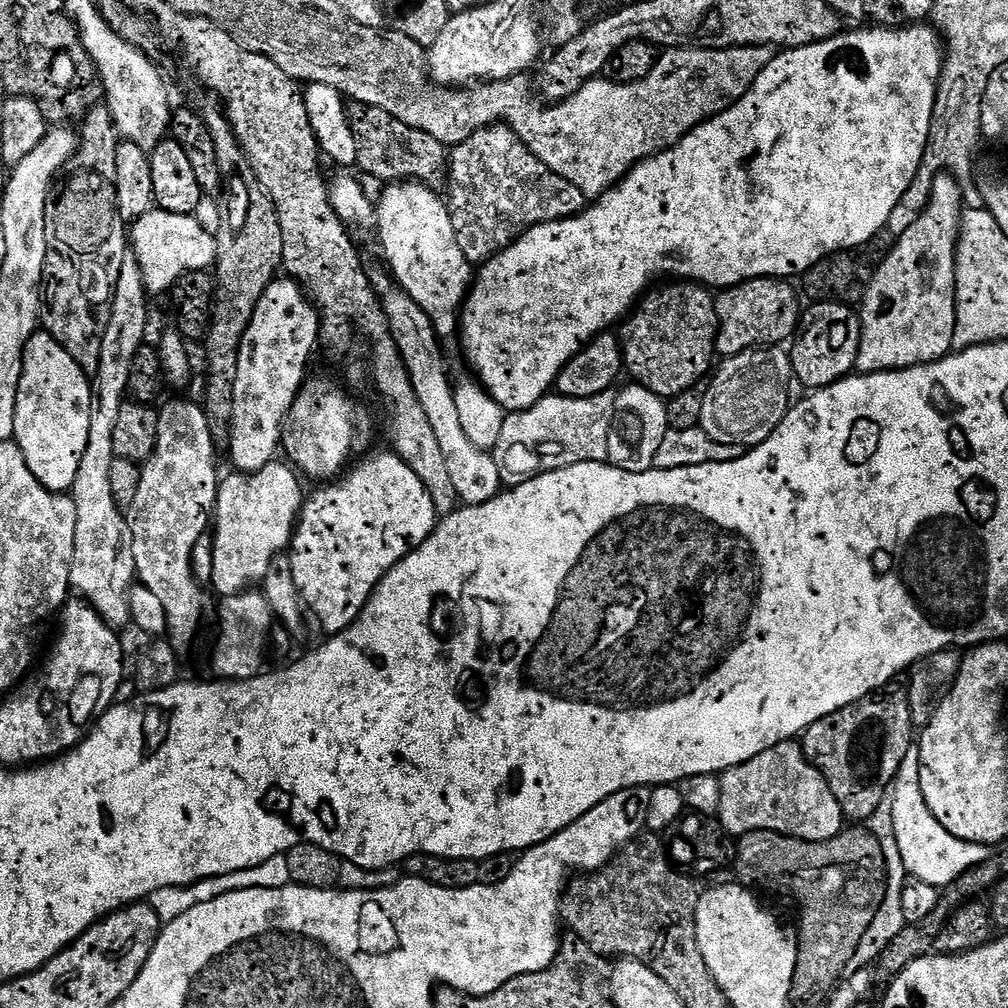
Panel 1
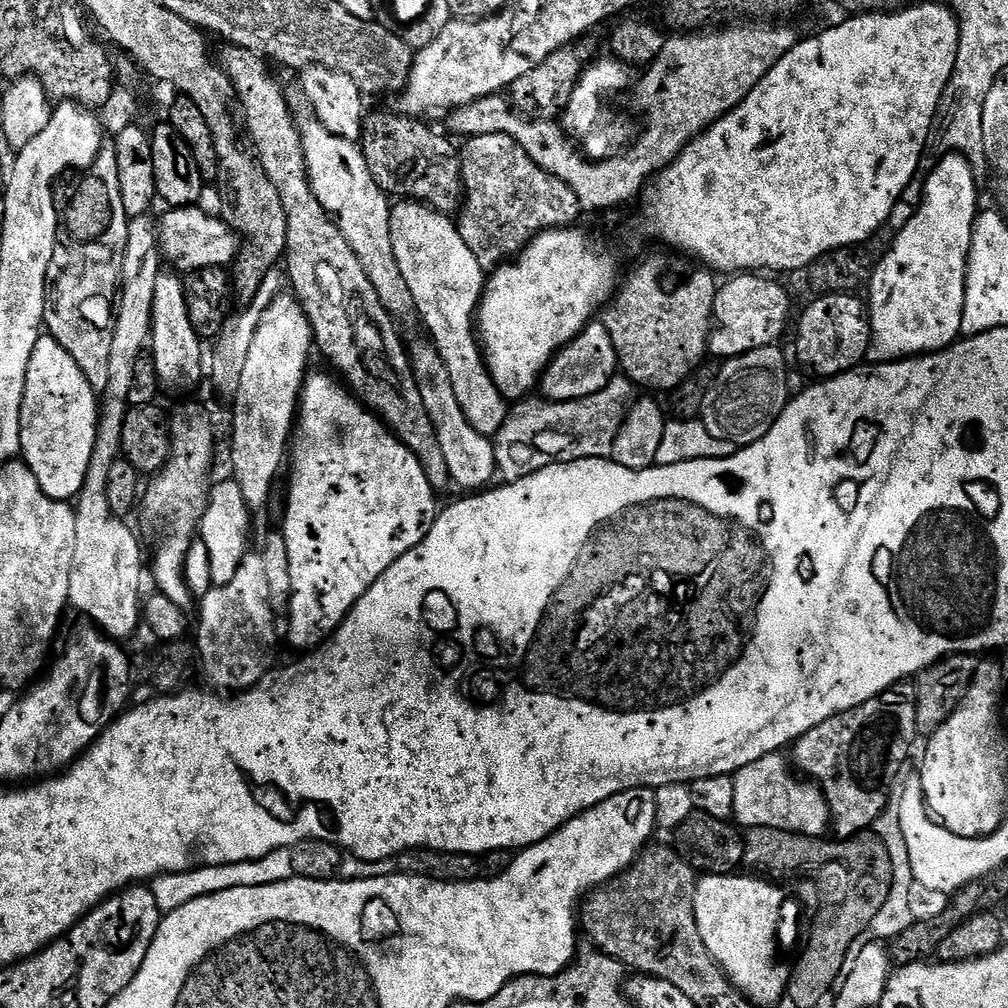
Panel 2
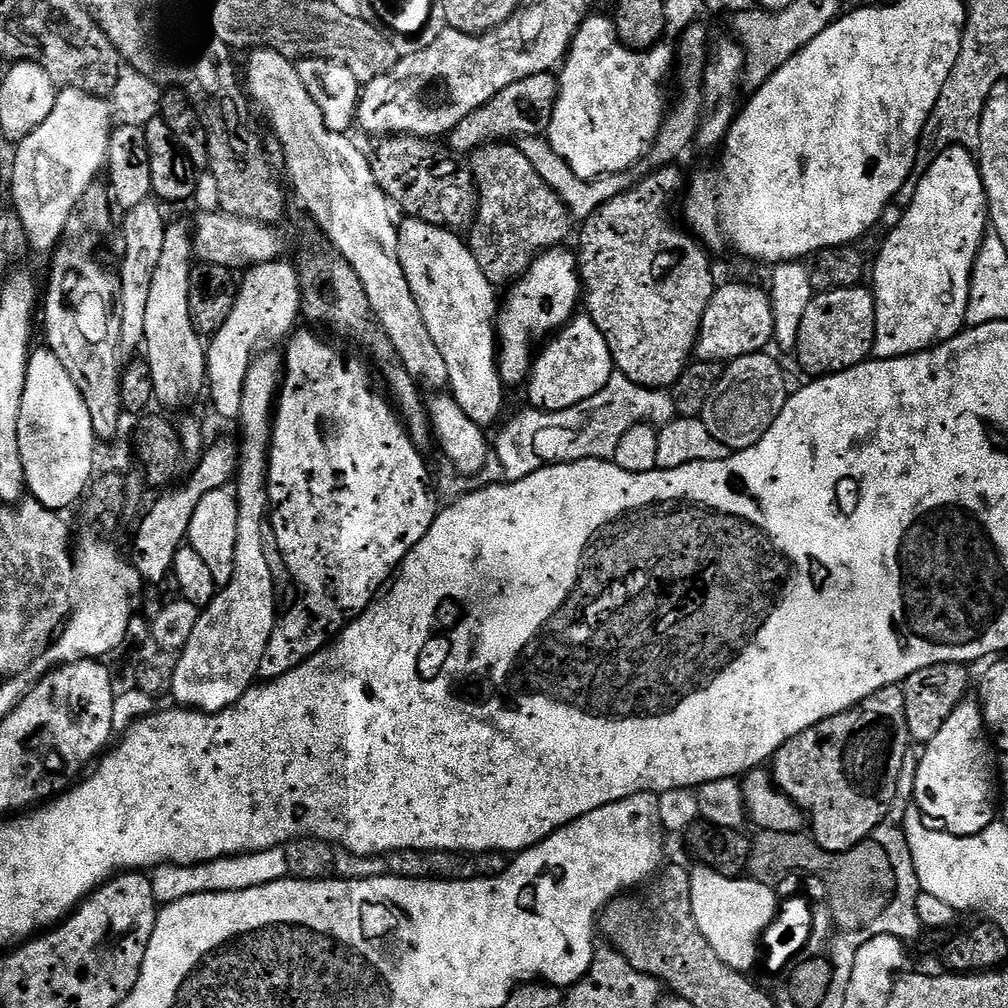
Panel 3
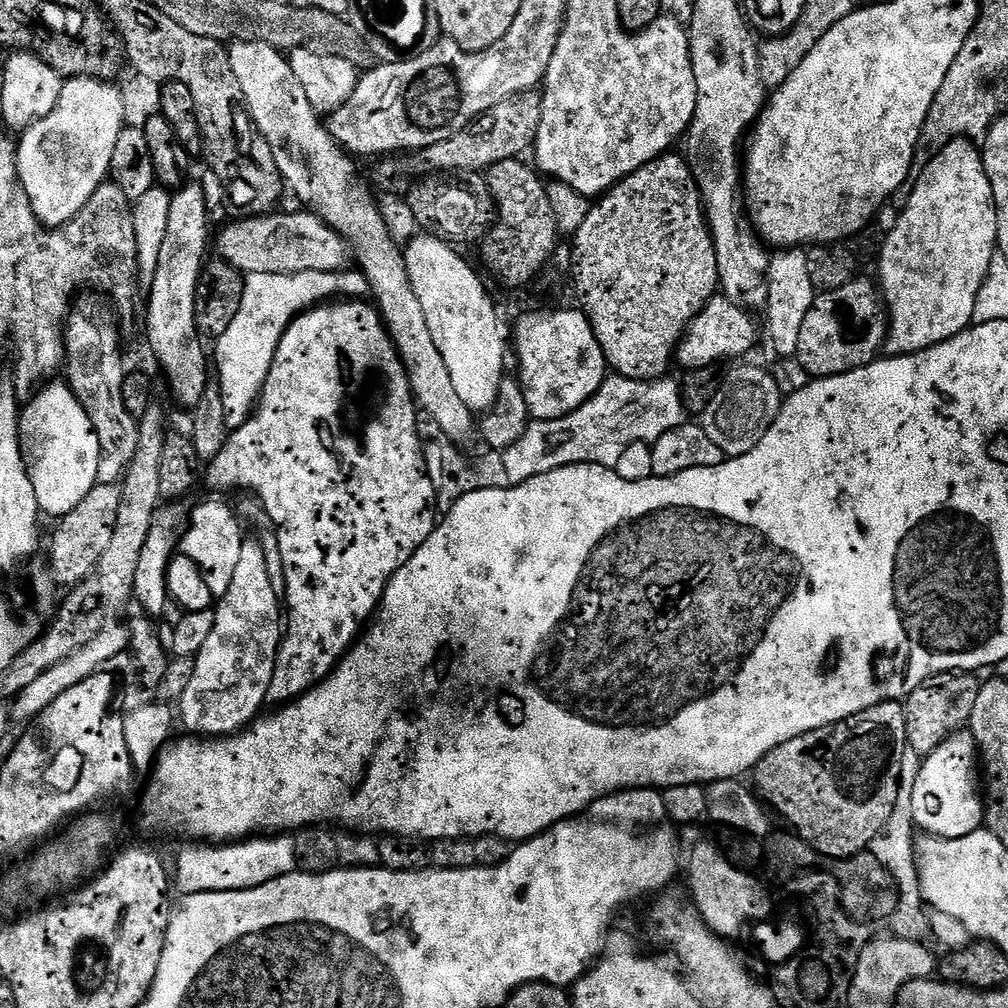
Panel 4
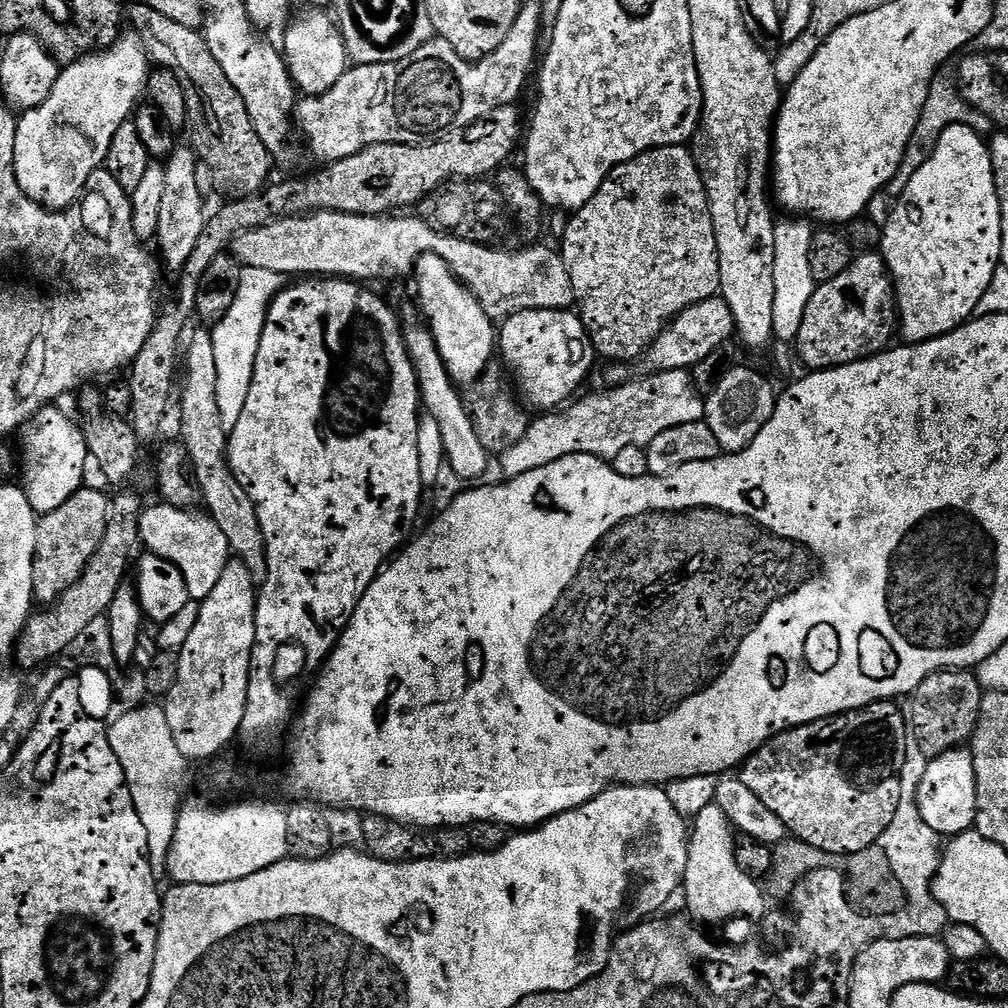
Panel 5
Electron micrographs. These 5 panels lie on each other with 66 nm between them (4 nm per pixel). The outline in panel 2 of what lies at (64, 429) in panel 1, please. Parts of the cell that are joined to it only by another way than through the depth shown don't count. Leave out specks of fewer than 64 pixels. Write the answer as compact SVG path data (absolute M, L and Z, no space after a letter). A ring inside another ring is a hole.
M42 334L38 346L34 346L34 354L30 354L30 370L26 370L20 456L50 498L72 502L79 497L94 454L100 410L98 394L86 382L86 374L78 370L78 362L62 350L55 338Z

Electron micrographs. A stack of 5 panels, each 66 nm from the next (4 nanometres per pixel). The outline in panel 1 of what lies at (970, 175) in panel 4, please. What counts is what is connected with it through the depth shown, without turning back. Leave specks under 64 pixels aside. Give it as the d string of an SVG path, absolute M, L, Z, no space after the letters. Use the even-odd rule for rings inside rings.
M947 174L934 182L932 200L917 215L906 231L899 233L894 250L886 262L872 276L870 286L859 305L860 349L855 371L893 372L899 368L913 368L919 364L932 364L953 351L956 325L956 242L960 239L962 197L960 183Z

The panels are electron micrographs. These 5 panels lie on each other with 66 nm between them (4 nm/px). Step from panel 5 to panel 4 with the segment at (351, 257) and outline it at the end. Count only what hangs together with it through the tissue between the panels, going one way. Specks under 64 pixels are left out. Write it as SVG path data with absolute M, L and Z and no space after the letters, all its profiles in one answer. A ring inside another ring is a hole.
M299 210L300 212L280 212L275 214L252 214L247 218L240 218L244 220L236 220L233 224L228 224L220 232L220 237L215 237L214 248L218 251L219 259L225 260L230 266L234 266L239 270L241 274L247 274L253 272L254 274L270 273L290 273L290 272L338 272L345 267L344 263L350 260L350 248L346 243L343 236L339 232L335 232L332 227L327 224L321 216L317 216L315 212L309 212L307 210Z

